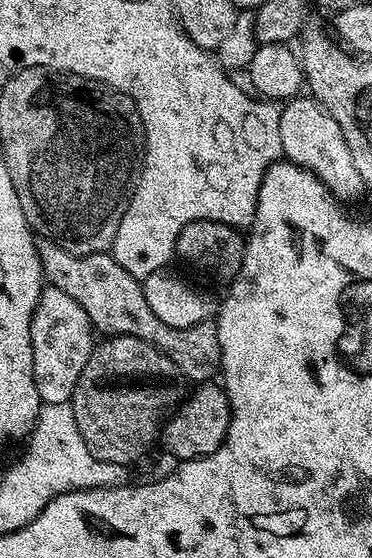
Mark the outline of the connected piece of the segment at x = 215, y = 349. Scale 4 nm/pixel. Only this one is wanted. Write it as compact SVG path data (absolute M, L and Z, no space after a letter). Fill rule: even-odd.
M41 239L37 242L37 254L41 260L44 280L50 285L59 287L59 291L67 291L67 295L71 295L71 299L75 299L75 303L79 303L79 307L83 307L83 311L87 311L87 319L93 324L93 328L98 334L111 337L138 337L151 343L156 349L161 349L163 355L167 355L171 359L171 363L175 363L175 367L179 367L181 376L189 383L209 383L220 374L221 348L219 347L217 326L212 320L201 321L195 327L186 329L167 327L167 323L163 323L163 319L159 319L159 315L155 315L155 311L151 311L151 307L147 307L142 282L127 271L123 271L123 267L119 267L117 260L108 252L77 255L69 253L53 241Z

